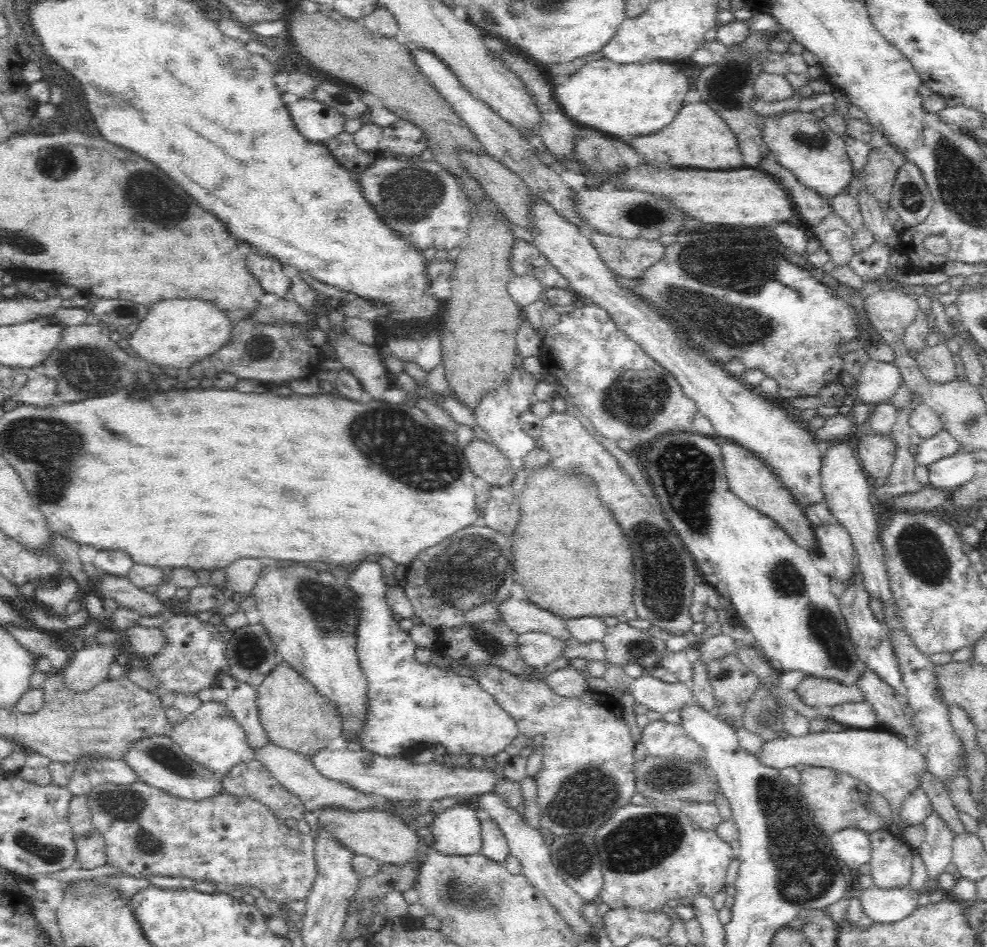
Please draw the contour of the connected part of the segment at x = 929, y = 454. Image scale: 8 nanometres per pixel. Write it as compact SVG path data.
M944 429L918 445L918 452L914 454L914 463L928 466L958 451L958 441Z

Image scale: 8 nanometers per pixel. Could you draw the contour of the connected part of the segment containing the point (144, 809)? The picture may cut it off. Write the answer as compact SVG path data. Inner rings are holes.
M142 781L114 785L102 783L86 794L96 832L102 833L106 846L106 865L118 869L119 875L141 877L190 878L208 882L228 882L233 888L251 886L278 904L305 900L314 888L317 876L315 841L310 832L288 828L257 800L219 793L204 800L184 800Z

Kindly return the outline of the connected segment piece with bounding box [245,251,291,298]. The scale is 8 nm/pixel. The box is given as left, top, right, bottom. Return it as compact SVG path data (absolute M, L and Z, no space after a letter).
M250 251L245 255L245 262L266 294L276 294L278 298L286 296L291 279L284 275L283 264L278 259Z

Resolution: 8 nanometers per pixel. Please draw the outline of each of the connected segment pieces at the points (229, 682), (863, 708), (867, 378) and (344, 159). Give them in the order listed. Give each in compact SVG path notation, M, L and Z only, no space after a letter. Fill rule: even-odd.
M228 670L223 671L219 679L220 688L224 688L228 694L224 703L230 711L230 715L244 729L249 751L252 753L254 750L269 744L270 742L259 719L257 689L254 689L250 684L236 680Z
M869 702L844 703L829 708L831 721L852 729L878 729L876 713Z
M869 359L856 378L855 397L864 405L878 405L890 401L902 382L896 364Z
M342 131L334 137L324 145L332 153L334 159L353 173L354 177L358 177L372 162L376 162L378 158L383 156L383 151L379 148L368 152L358 149L354 143L353 135L346 131Z

